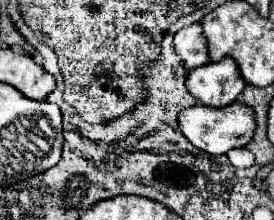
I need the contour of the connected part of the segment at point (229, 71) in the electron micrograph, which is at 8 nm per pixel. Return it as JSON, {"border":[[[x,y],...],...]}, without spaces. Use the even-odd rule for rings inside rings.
{"border":[[[232,57],[198,67],[186,77],[186,89],[196,97],[196,101],[214,109],[232,105],[244,87],[246,83]]]}

